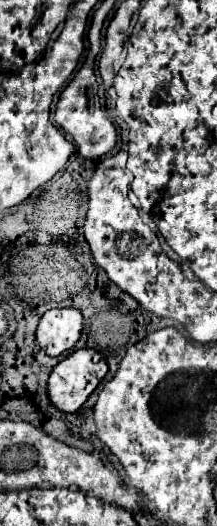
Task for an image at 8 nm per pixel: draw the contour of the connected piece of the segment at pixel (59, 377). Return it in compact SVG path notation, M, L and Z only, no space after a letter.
M92 348L76 350L64 358L48 378L48 394L52 404L62 412L76 412L106 374L108 362L100 352Z

